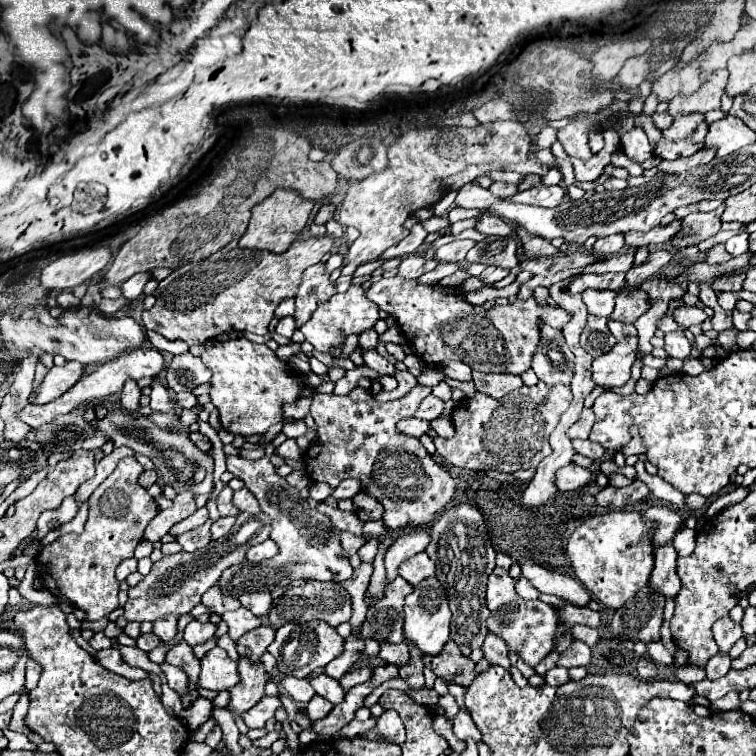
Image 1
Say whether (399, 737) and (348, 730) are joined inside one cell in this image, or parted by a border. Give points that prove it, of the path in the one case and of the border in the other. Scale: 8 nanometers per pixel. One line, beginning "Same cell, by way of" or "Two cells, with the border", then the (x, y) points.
Two cells, with the border (363, 736), (365, 733), (368, 733), (369, 731), (372, 731), (375, 728), (375, 725), (377, 725), (378, 718)

